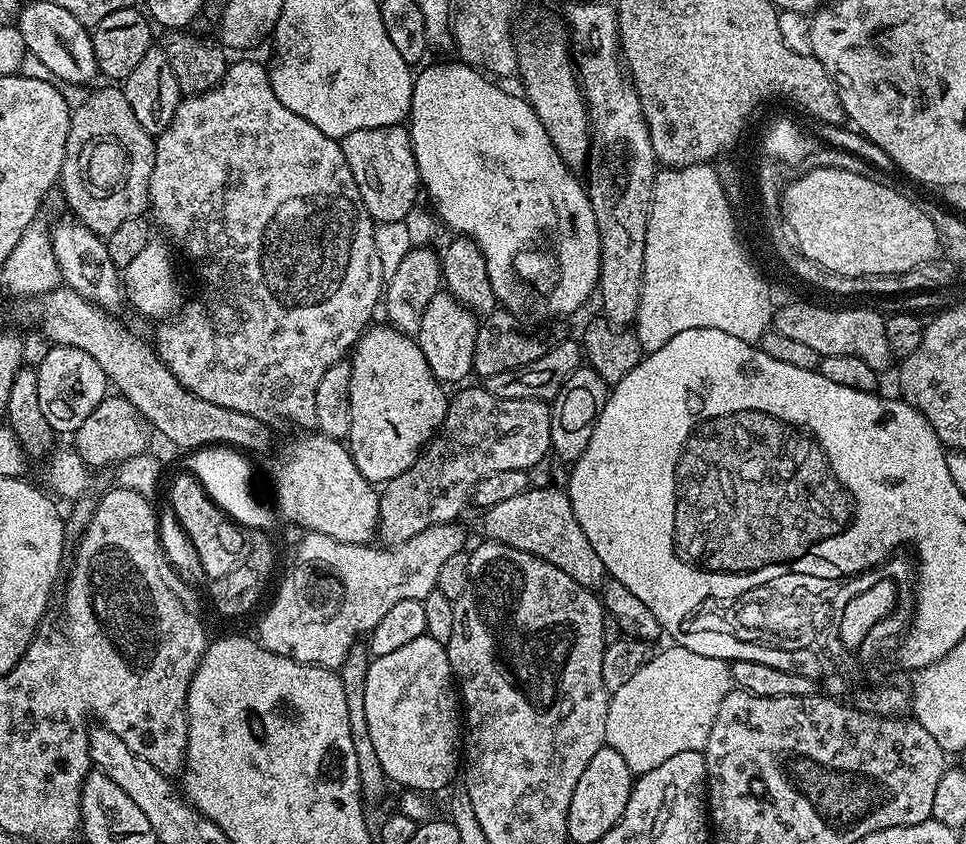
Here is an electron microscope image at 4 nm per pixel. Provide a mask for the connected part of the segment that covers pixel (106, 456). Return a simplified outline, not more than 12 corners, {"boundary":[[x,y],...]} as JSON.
{"boundary":[[108,394],[75,430],[89,469],[149,451],[150,428],[125,396]]}

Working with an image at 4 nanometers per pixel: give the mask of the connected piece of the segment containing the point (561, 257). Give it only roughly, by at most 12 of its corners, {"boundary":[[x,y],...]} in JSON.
{"boundary":[[421,67],[406,127],[439,223],[524,320],[593,299],[600,239],[523,95]]}

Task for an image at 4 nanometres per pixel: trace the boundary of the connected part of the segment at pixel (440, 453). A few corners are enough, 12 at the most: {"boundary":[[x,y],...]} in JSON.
{"boundary":[[461,387],[379,489],[395,546],[461,519],[476,481],[549,455],[551,407]]}

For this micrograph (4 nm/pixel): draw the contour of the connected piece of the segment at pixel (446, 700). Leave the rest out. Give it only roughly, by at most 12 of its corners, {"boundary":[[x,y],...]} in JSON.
{"boundary":[[448,649],[368,665],[366,726],[393,785],[433,794],[462,760]]}

